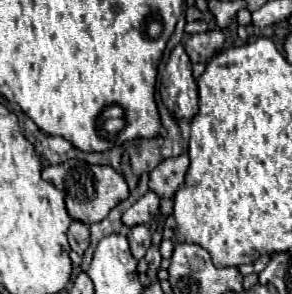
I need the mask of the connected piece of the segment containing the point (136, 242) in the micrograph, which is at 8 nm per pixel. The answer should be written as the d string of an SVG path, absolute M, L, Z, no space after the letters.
M143 224L133 226L133 228L129 230L127 238L129 238L131 254L133 254L137 260L139 260L139 258L143 258L143 256L145 256L145 252L147 252L147 248L151 246L151 232L149 232L149 228L147 228L147 226L143 226Z

